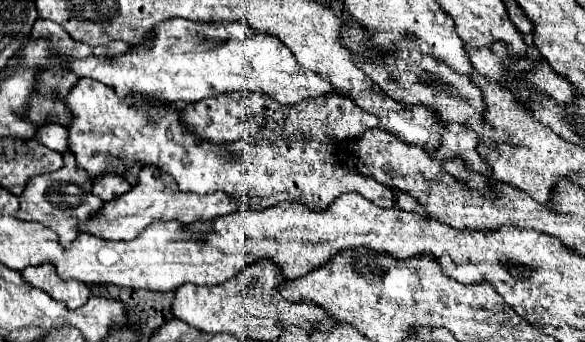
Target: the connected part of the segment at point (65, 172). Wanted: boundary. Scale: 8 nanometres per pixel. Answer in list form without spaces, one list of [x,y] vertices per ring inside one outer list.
[[[64,153],[62,169],[52,171],[50,175],[38,175],[38,177],[30,179],[30,183],[26,185],[26,189],[22,191],[22,195],[18,199],[20,199],[20,209],[18,209],[16,217],[24,219],[24,221],[38,221],[38,223],[50,227],[52,231],[58,233],[60,243],[64,247],[70,247],[70,243],[80,233],[80,225],[86,223],[88,219],[92,219],[94,213],[98,213],[104,205],[104,201],[98,199],[90,191],[90,177],[86,175],[86,171],[78,171],[76,163],[74,163],[74,155],[70,155],[70,153]]]

